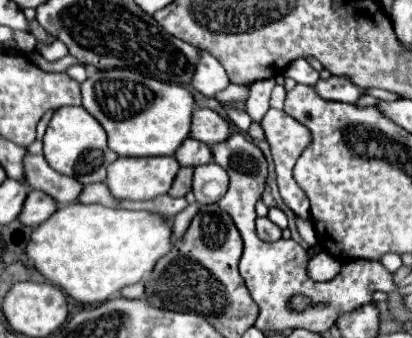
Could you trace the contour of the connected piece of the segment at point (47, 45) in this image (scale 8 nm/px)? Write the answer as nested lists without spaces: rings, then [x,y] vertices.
[[[52,40],[52,42],[38,42],[38,50],[46,60],[58,60],[62,56],[68,54],[68,50],[64,48],[64,44],[60,44],[60,40]]]

